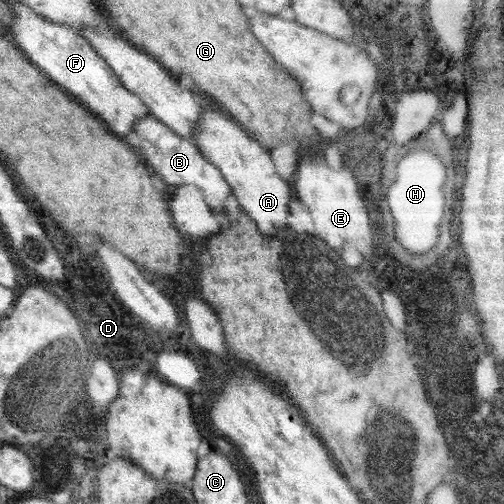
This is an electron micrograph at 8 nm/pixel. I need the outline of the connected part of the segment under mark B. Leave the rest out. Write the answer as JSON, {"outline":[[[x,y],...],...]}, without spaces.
{"outline":[[[145,116],[135,124],[135,133],[139,136],[141,142],[137,147],[144,156],[144,160],[154,168],[154,172],[159,174],[167,184],[168,188],[176,188],[178,186],[195,186],[197,190],[202,192],[204,201],[213,210],[213,214],[224,220],[225,214],[225,198],[232,194],[232,188],[228,182],[221,177],[220,170],[212,162],[203,156],[195,144],[180,136],[169,125],[160,121],[157,117]]]}

